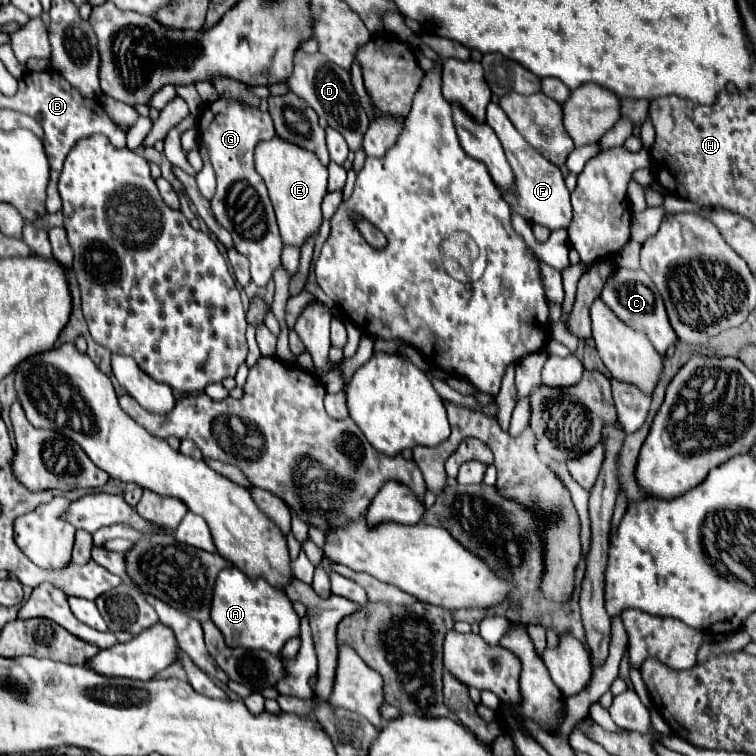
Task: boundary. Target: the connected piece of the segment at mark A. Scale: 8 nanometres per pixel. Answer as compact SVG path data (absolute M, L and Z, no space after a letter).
M228 567L218 573L212 595L210 619L224 635L226 645L264 649L272 655L280 655L284 643L300 635L300 619L292 609L292 601L286 597L286 593L272 587L268 581L260 577L252 581L236 567Z

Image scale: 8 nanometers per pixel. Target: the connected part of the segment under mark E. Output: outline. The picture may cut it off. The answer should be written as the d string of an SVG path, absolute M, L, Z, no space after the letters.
M280 137L264 141L256 147L256 171L264 179L270 201L276 211L280 237L284 245L302 247L306 239L314 237L322 225L322 199L328 193L326 167L316 159L312 151L300 149Z

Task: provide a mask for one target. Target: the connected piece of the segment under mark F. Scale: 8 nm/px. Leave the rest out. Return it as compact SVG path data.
M496 103L488 105L486 123L494 129L496 137L500 139L504 153L508 157L508 163L516 175L518 195L508 199L512 211L520 213L532 225L540 223L548 229L566 229L572 221L572 205L570 205L570 191L564 185L564 177L562 177L560 169L554 163L550 163L548 159L544 159L536 149L532 149L532 145L526 143L526 139L516 131L516 127L506 117L506 113L500 109L500 105L496 105Z

